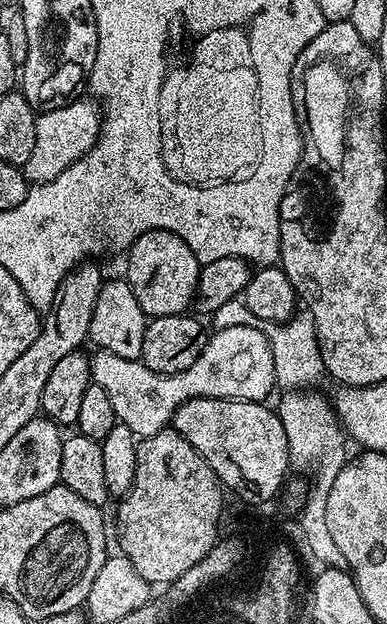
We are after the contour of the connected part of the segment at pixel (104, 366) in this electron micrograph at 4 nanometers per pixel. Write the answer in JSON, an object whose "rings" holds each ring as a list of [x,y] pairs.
{"rings":[[[235,325],[222,331],[214,330],[209,336],[209,343],[203,345],[203,353],[199,353],[195,365],[191,369],[183,369],[183,373],[171,373],[160,375],[140,359],[128,359],[127,357],[115,357],[115,353],[97,349],[92,352],[89,364],[93,370],[93,381],[99,385],[99,389],[107,392],[111,401],[111,409],[115,409],[117,423],[131,429],[131,433],[141,439],[149,439],[155,433],[166,430],[173,422],[173,415],[183,405],[192,399],[243,399],[247,403],[259,403],[268,400],[268,395],[275,391],[277,378],[275,377],[275,365],[273,354],[269,348],[269,338],[262,333],[260,326]]]}

